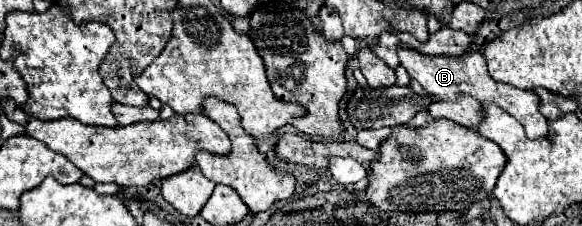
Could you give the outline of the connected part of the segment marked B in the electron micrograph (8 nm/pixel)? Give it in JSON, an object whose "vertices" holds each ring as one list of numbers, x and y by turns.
{"vertices":[[399,49,399,61,407,69,411,79,415,79,433,99,455,101,461,93,465,93,481,103,497,105,509,115,513,115,525,127,525,133,529,139,543,139,549,133,547,119,539,111,537,93,535,91,527,93,525,89,521,91,511,85,499,85,497,81,493,81,491,75,487,73,485,57,479,51,467,51,463,57,431,57,431,55,421,55,417,51,411,51,411,49]]}

